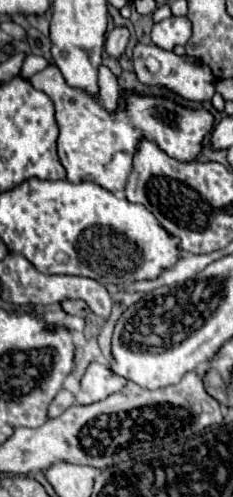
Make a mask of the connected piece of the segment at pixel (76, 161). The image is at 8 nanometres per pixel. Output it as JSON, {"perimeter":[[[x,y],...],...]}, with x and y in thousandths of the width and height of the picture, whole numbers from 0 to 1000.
{"perimeter":[[[202,131],[124,163],[150,179],[202,183],[236,211],[236,239],[253,252],[253,320],[288,340],[288,364],[399,364],[476,388],[536,380],[597,284],[657,284],[725,316],[811,328],[871,304],[871,280],[914,264],[923,247],[923,231],[888,219],[820,219],[725,195],[597,191],[554,183],[511,183],[502,219],[494,227],[468,227],[408,191],[296,175],[245,131]]]}

